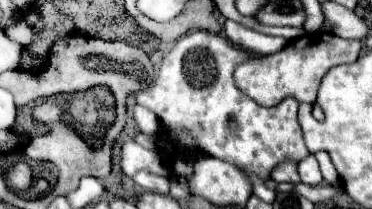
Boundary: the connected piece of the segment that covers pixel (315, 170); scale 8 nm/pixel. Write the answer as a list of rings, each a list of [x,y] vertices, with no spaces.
[[[312,154],[298,162],[298,174],[300,174],[300,180],[304,184],[312,184],[312,186],[322,184],[322,174],[320,174],[318,162],[316,162],[316,158]]]

